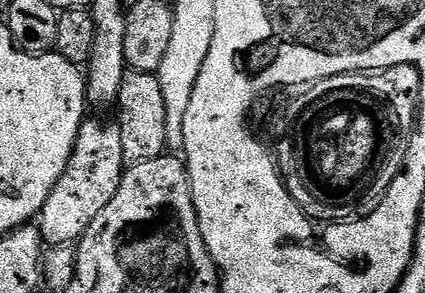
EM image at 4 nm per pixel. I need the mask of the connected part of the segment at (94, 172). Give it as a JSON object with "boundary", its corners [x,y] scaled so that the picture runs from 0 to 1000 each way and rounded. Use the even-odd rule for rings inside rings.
{"boundary":[[[198,410],[148,608],[129,635],[120,676],[87,744],[87,778],[104,826],[120,843],[184,826],[219,747],[228,747],[228,734],[238,734],[238,720],[256,706],[266,666],[275,666],[275,638],[285,638],[292,587],[294,553],[278,423],[268,410]]]}

